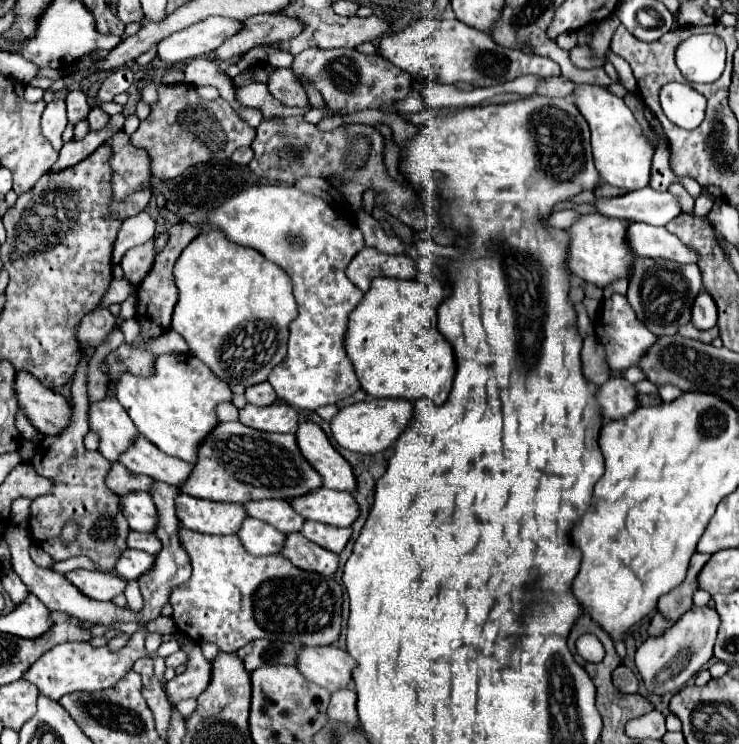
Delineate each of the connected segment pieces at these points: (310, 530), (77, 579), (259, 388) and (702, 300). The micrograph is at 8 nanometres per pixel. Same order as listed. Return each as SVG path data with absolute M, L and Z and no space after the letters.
M305 521L301 533L331 553L341 553L351 537L351 527L333 527L319 521Z
M75 569L71 573L65 573L65 577L91 599L97 601L111 601L119 593L125 591L125 581L117 575L103 573L103 571L87 571L87 569Z
M263 381L263 383L257 383L257 385L251 385L245 389L245 397L251 405L271 405L277 401L277 395L271 387L269 381Z
M701 291L693 303L691 311L691 323L699 329L711 329L717 323L717 307L713 305L711 295L707 291Z

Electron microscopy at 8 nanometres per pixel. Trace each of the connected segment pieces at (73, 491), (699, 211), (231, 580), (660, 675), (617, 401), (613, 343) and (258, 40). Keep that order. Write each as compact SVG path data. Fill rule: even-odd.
M81 347L81 361L77 367L77 373L71 383L71 419L69 425L59 435L47 435L37 445L35 455L31 463L35 463L35 469L41 477L49 477L57 481L57 489L49 495L37 497L31 503L31 537L33 541L49 553L55 561L65 561L71 557L77 557L79 553L87 555L99 569L113 569L113 563L117 561L117 555L127 547L125 537L129 533L129 525L123 519L123 513L119 509L119 497L105 487L105 471L109 471L109 461L101 453L91 453L83 447L83 437L89 431L89 425L85 423L85 411L89 405L87 397L87 373L89 373L89 357L85 355ZM69 517L77 517L81 523L81 533L75 539L71 547L63 547L59 533L63 523Z
M699 195L695 199L695 209L693 209L693 215L707 215L713 207L713 199L707 197L707 195Z
M181 527L179 543L187 551L193 565L193 575L189 581L175 587L169 595L169 603L173 607L171 619L177 625L179 635L197 643L215 643L225 653L233 653L245 643L263 637L295 645L331 645L339 639L343 597L341 585L335 583L333 577L297 569L281 555L253 557L241 547L235 535L203 535Z
M693 605L667 631L663 631L657 637L649 637L637 649L637 655L635 655L635 663L645 689L655 695L663 695L667 691L671 693L679 691L711 659L719 625L721 625L719 613L713 607Z
M611 377L607 383L599 385L595 393L595 401L601 407L603 419L619 419L629 415L629 411L637 407L635 397L635 387L621 377Z
M613 295L609 299L607 313L603 315L603 323L599 325L599 341L605 347L607 365L615 371L627 369L637 363L641 351L653 345L657 337L633 315L633 309L629 309L629 303L623 295Z
M279 13L253 15L241 23L241 29L233 37L225 39L225 43L213 51L213 57L227 61L235 55L245 55L255 45L291 39L293 35L299 33L301 33L301 25L295 19L283 17Z

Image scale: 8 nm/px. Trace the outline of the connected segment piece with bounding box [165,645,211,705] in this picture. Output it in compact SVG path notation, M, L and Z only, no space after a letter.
M181 645L181 649L189 655L187 671L175 675L165 683L165 695L171 705L177 705L183 699L197 699L211 679L211 665L205 661L199 645Z

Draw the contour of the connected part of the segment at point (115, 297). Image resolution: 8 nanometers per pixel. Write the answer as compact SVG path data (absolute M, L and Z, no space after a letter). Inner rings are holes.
M113 279L109 289L107 289L107 293L101 297L99 307L103 309L103 307L109 307L111 303L123 303L127 299L127 295L131 293L131 289L133 289L133 285L127 285L123 279L121 281Z

